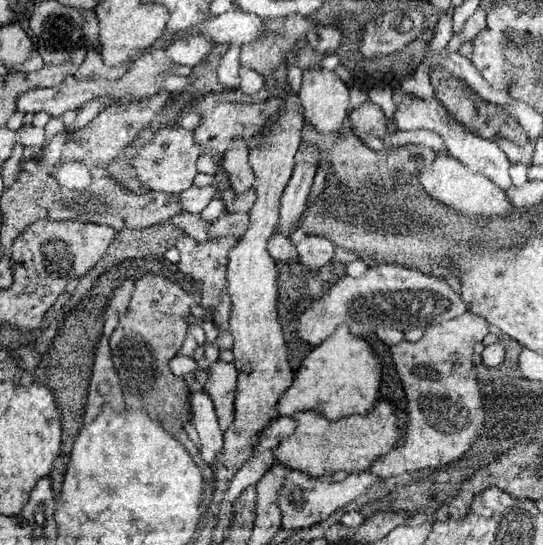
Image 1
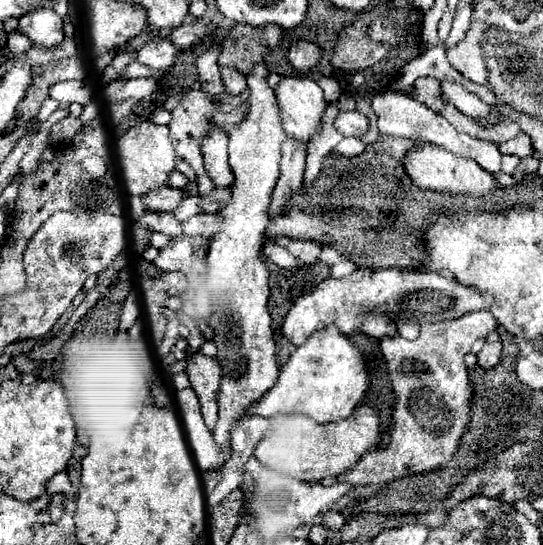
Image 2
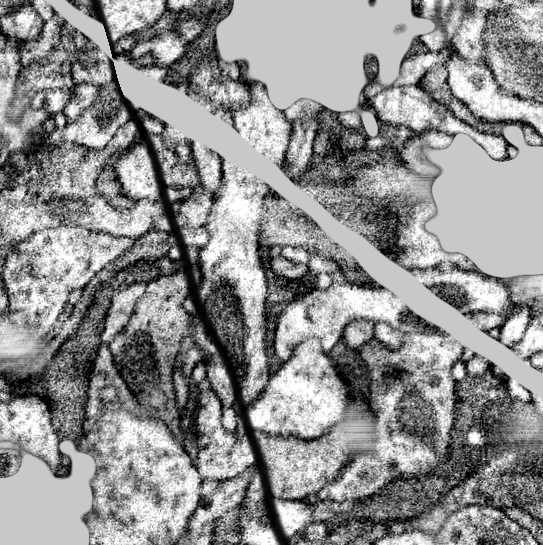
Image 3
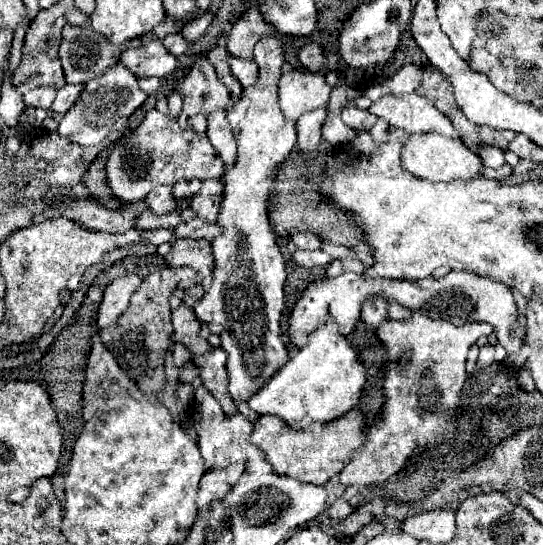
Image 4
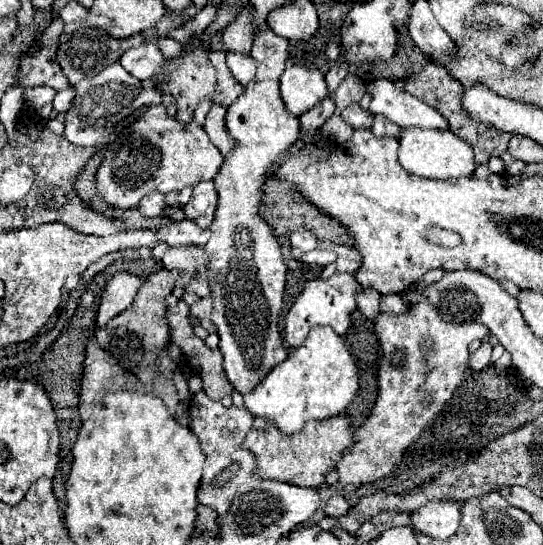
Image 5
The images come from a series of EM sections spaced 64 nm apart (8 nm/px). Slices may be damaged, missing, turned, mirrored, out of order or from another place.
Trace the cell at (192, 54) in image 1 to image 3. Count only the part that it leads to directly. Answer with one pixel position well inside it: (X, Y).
(167, 50)

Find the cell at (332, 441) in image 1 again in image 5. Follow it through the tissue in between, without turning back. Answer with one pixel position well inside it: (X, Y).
(302, 459)

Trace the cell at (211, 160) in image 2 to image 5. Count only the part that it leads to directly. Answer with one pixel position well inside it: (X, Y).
(218, 134)

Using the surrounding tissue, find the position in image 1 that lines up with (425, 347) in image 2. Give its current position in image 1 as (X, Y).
(427, 348)

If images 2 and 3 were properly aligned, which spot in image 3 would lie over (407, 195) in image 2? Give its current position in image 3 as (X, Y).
(411, 190)

